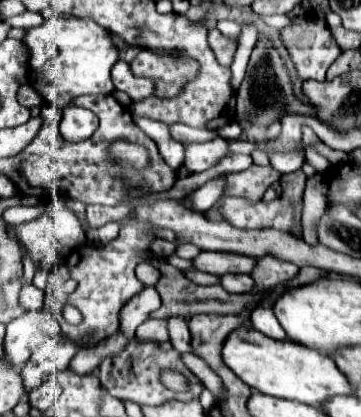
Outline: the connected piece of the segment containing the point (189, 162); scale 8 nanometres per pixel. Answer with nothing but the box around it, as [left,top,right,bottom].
[184,137,228,173]

